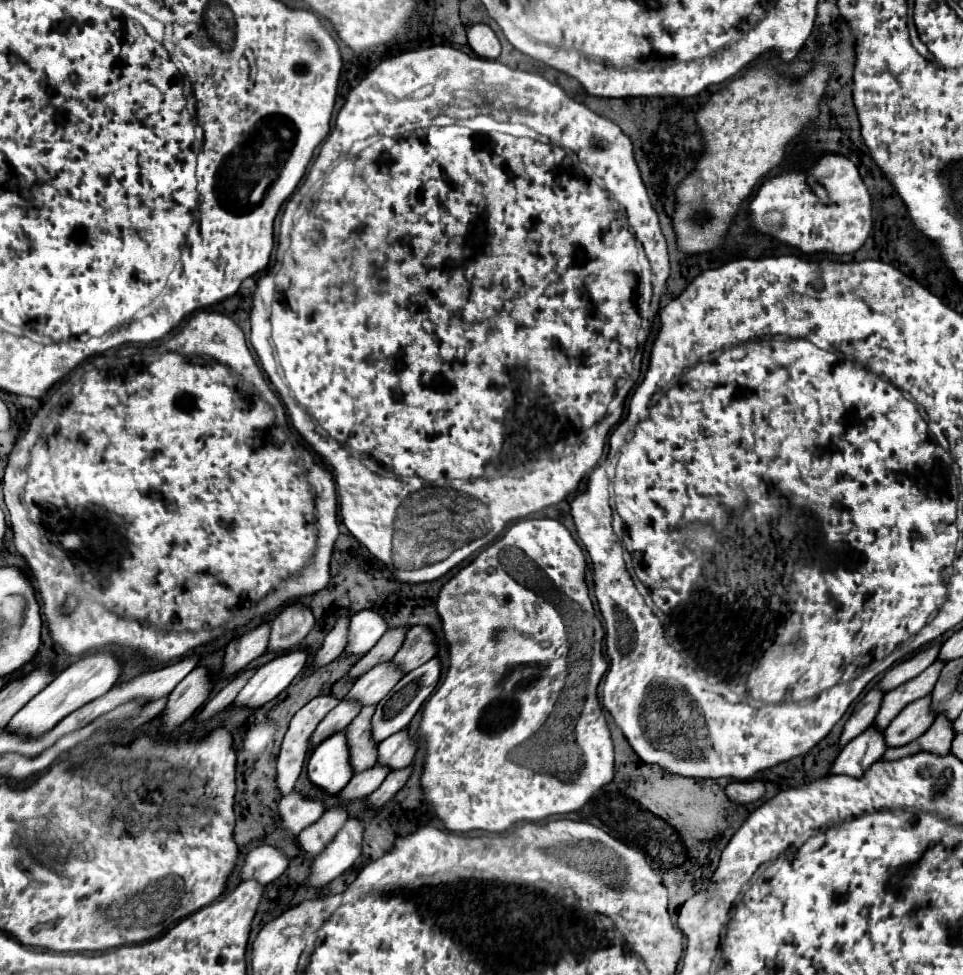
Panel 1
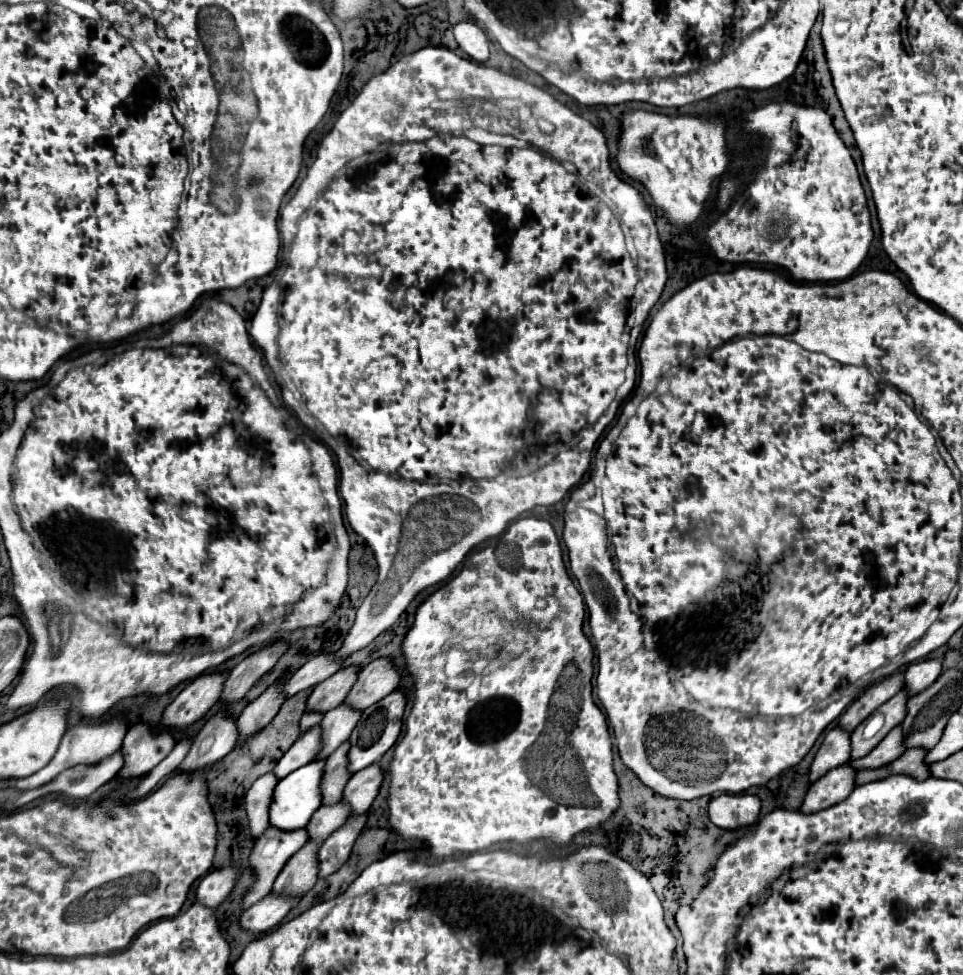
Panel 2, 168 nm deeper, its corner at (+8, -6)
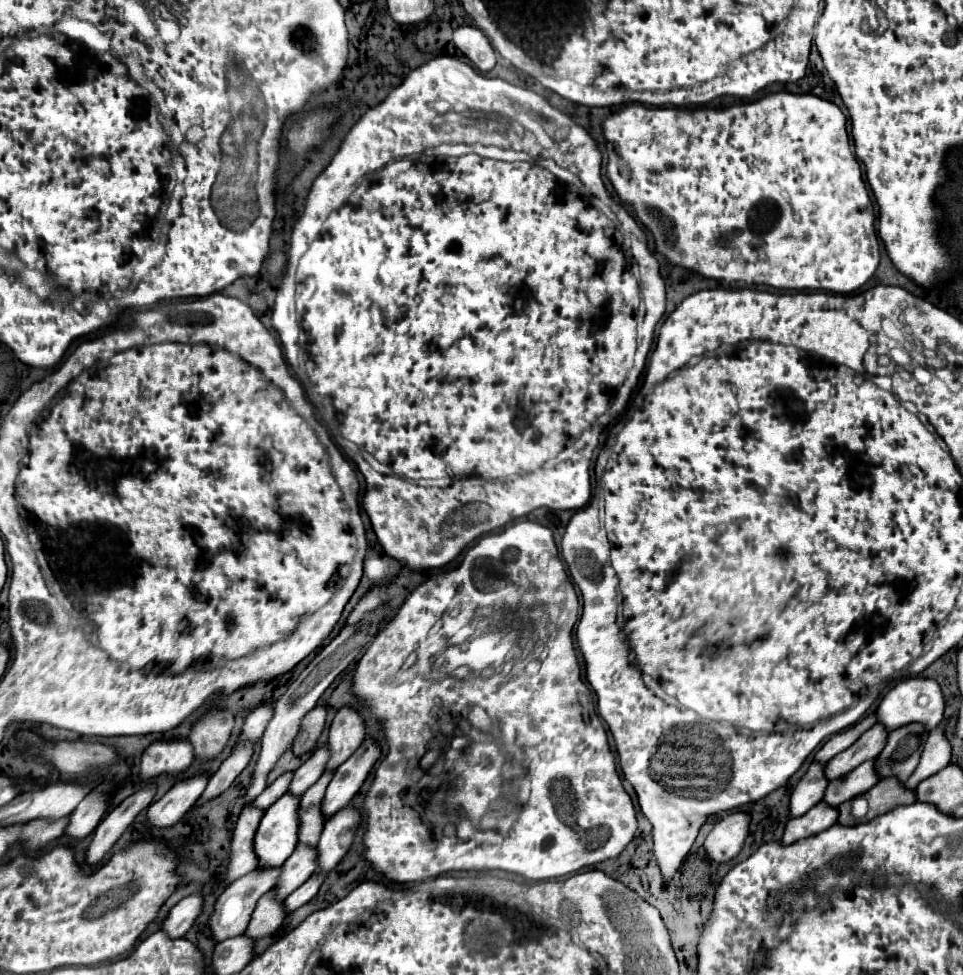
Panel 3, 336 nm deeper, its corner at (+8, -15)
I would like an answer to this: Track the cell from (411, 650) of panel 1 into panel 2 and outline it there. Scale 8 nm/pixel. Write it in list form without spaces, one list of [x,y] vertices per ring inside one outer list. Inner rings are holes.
[[[377,658],[373,662],[369,662],[355,686],[351,688],[351,692],[347,694],[345,702],[355,706],[355,708],[369,708],[371,704],[379,702],[381,698],[385,698],[387,694],[391,694],[401,682],[401,672],[397,670],[397,666],[393,664],[391,658]]]

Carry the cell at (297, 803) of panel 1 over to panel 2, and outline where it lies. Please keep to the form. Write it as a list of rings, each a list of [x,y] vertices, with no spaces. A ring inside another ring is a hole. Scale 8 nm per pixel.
[[[267,826],[267,830],[257,838],[255,850],[251,854],[251,864],[255,868],[257,882],[251,892],[243,900],[243,908],[259,902],[279,876],[285,862],[307,842],[307,828],[303,830],[275,830],[275,826]]]

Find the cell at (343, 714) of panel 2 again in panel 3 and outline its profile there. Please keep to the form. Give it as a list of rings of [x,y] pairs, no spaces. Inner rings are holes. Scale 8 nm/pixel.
[[[323,745],[323,747],[317,747],[313,751],[313,755],[293,773],[287,793],[295,795],[295,797],[303,795],[303,791],[307,791],[323,775],[325,763],[327,763],[327,749]]]

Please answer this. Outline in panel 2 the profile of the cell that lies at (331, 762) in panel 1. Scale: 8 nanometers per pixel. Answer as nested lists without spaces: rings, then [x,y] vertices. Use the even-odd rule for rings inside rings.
[[[309,762],[287,774],[275,788],[269,822],[281,830],[307,826],[323,800],[319,798],[319,778],[323,778],[323,762]]]

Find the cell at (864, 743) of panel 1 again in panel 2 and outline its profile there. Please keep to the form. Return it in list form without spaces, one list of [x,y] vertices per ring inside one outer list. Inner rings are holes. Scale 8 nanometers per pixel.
[[[847,762],[815,780],[801,806],[803,812],[823,810],[833,806],[833,802],[841,802],[843,798],[847,798],[847,794],[851,794],[851,790],[855,788],[855,774],[855,768]]]

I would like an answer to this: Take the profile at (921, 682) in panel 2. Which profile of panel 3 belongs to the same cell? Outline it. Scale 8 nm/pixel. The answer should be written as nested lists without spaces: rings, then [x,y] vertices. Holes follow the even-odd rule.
[[[917,677],[917,679],[899,681],[881,699],[875,715],[877,715],[877,723],[881,723],[887,731],[895,731],[895,729],[909,725],[909,723],[921,723],[923,727],[927,727],[927,731],[931,731],[943,719],[943,709],[945,709],[945,699],[943,699],[943,693],[941,693],[941,687],[937,685],[937,681]]]

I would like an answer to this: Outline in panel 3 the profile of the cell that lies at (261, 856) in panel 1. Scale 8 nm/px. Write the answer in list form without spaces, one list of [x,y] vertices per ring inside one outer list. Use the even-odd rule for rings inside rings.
[[[189,895],[181,899],[163,919],[161,931],[165,931],[169,937],[175,937],[175,939],[183,937],[193,925],[193,921],[197,919],[197,915],[201,913],[201,905],[203,905],[203,899],[199,895]]]

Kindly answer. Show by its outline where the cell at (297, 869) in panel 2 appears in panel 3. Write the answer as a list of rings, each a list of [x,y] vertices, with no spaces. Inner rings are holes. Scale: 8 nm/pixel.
[[[265,893],[257,901],[257,907],[255,907],[253,915],[251,915],[251,921],[249,921],[249,927],[245,931],[245,937],[257,941],[261,937],[273,935],[281,927],[283,919],[285,919],[283,903],[275,901],[273,893]]]

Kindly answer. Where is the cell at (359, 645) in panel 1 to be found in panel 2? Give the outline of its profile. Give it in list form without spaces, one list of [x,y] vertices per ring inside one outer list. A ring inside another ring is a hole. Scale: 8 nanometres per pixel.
[[[323,652],[319,656],[313,656],[309,662],[305,662],[287,682],[285,686],[285,694],[293,696],[299,690],[307,690],[317,686],[319,682],[323,682],[325,678],[333,676],[335,672],[339,672],[343,668],[341,662],[331,662],[331,652]]]

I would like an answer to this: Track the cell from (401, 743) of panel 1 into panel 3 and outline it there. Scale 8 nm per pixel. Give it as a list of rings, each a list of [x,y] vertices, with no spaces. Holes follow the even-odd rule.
[[[349,805],[325,823],[321,839],[317,843],[315,873],[329,873],[341,861],[341,857],[347,853],[347,849],[353,843],[355,827],[359,825],[359,821],[361,821],[359,813]]]

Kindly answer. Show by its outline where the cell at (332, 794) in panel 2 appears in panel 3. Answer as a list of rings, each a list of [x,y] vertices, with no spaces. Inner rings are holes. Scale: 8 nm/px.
[[[323,773],[321,779],[309,787],[303,797],[299,799],[299,843],[303,845],[309,845],[309,847],[315,847],[317,841],[319,841],[319,835],[323,831],[323,825],[325,825],[325,819],[321,815],[321,799],[325,795],[325,789],[331,781],[333,773]]]

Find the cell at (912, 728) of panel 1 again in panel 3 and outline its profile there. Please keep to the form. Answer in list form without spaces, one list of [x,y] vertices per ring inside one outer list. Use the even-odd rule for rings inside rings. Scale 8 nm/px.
[[[865,761],[863,765],[853,769],[849,775],[831,781],[825,789],[823,803],[837,807],[837,805],[861,795],[863,791],[869,791],[875,783],[877,783],[877,777],[875,777],[875,769],[873,769],[873,761]]]

